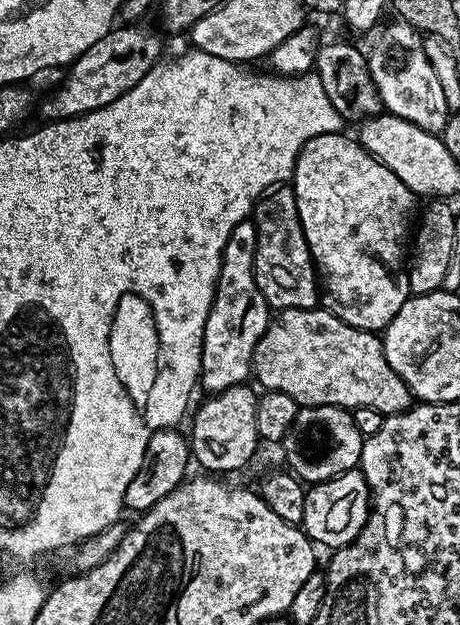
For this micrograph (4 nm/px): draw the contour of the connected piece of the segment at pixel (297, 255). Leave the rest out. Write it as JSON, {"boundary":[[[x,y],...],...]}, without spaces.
{"boundary":[[[277,185],[261,195],[254,208],[254,222],[258,229],[258,249],[254,261],[256,284],[262,297],[266,297],[269,308],[277,312],[313,310],[318,303],[318,268],[312,262],[306,233],[302,233],[298,201],[292,186]]]}

